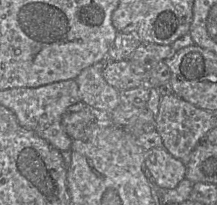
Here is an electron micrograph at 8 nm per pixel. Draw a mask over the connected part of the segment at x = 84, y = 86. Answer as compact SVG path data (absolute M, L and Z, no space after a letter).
M106 61L84 69L75 79L81 101L99 114L110 114L121 104L119 91L109 85L103 77Z

